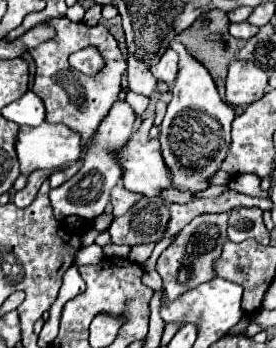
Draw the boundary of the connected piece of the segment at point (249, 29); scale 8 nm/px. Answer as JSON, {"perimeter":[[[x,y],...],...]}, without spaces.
{"perimeter":[[[241,22],[241,24],[231,24],[231,26],[229,26],[229,32],[231,32],[231,36],[235,36],[235,38],[249,40],[251,36],[255,36],[255,34],[259,32],[259,28],[253,26],[253,24],[249,24],[249,22]]]}

